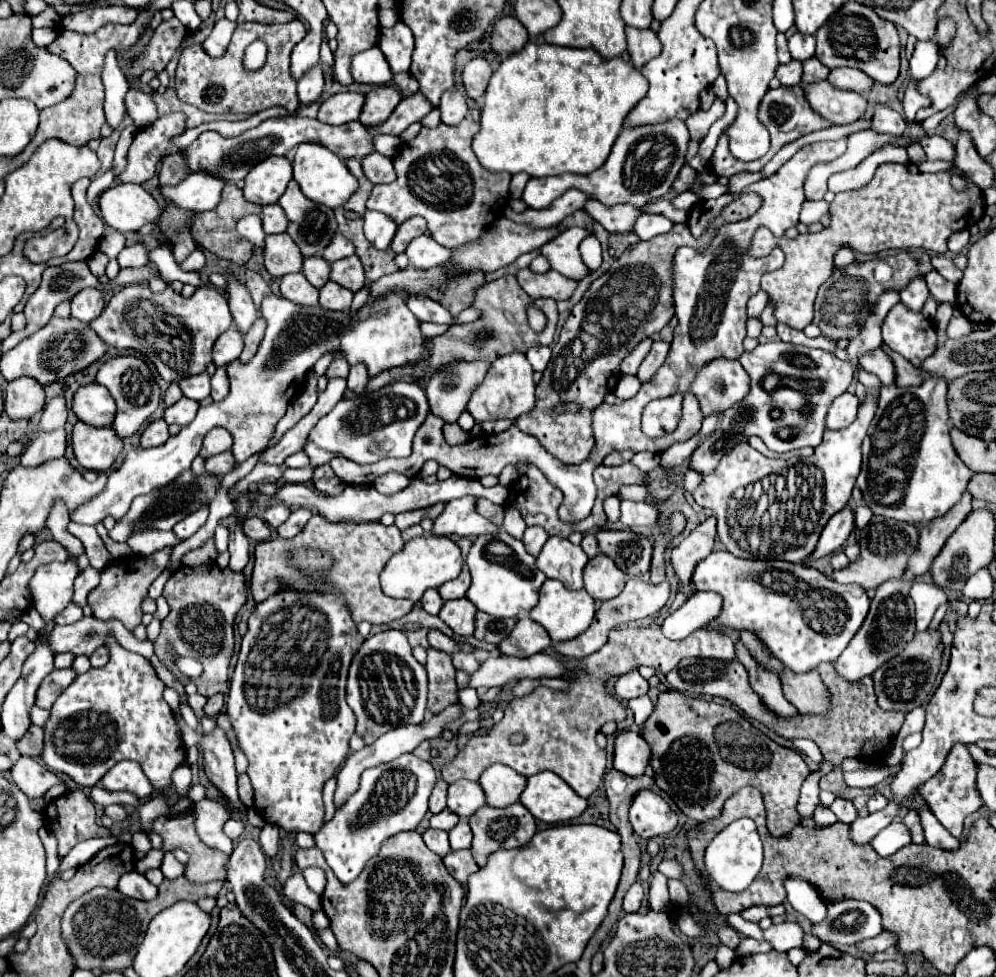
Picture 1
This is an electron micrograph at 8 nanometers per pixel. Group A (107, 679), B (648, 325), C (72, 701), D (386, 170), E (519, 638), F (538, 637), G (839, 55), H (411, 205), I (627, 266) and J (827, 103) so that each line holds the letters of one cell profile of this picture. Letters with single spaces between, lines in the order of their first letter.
A C
B I
D
E F
G
H
J

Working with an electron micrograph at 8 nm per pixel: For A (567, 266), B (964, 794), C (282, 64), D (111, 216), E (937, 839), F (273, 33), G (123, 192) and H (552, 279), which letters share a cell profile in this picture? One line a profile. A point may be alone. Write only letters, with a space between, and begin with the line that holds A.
A
B
C F
D G
E
H

